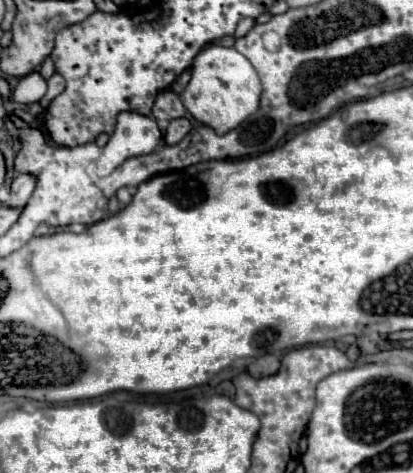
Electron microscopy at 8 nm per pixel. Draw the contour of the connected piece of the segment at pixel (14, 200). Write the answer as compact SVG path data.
M17 174L11 184L11 200L7 206L25 206L35 190L37 178L33 174Z

